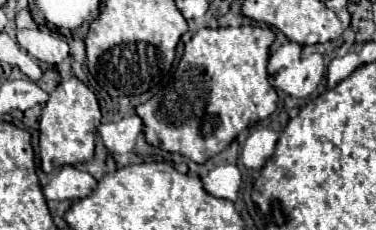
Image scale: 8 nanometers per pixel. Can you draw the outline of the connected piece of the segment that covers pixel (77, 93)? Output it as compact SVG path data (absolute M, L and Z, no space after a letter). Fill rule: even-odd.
M71 77L55 87L39 117L39 157L41 169L53 173L63 165L77 165L93 159L95 133L101 121L101 111L95 93L77 77Z

